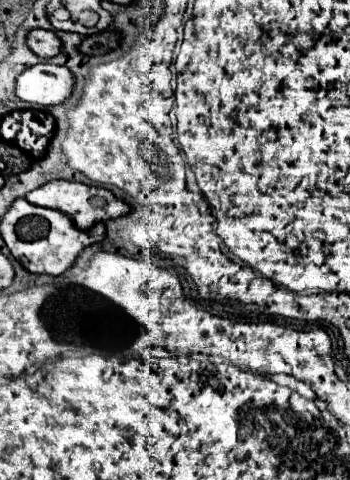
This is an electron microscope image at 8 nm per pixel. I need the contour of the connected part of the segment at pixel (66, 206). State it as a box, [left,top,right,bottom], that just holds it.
[24,180,128,230]

